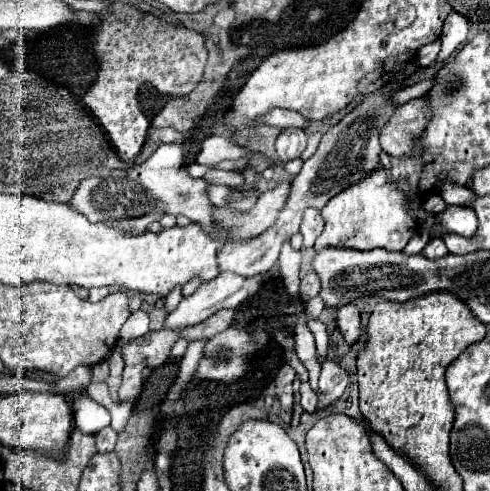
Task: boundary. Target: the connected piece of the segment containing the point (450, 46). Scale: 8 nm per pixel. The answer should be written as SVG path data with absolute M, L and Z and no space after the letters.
M451 12L449 18L447 18L447 22L445 22L445 26L443 26L443 34L441 34L441 44L443 44L443 46L441 46L441 52L439 52L437 60L435 60L433 64L429 64L427 68L433 68L433 66L445 62L445 60L451 56L451 52L453 52L459 44L465 42L467 32L469 32L469 22L467 22L461 14Z

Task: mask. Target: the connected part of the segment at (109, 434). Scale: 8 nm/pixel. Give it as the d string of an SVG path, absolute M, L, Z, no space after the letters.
M103 428L101 432L95 434L95 442L99 452L111 452L117 442L117 432L113 428Z

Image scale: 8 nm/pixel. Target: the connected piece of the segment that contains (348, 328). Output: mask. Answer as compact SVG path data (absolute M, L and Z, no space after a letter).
M345 304L337 310L337 328L347 344L355 344L361 334L359 308L355 304Z

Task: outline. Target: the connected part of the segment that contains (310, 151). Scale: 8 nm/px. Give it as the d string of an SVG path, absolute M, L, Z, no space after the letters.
M316 132L308 136L307 147L300 157L303 161L309 159L315 153L319 145L319 142L321 141L321 138L322 138L322 135L319 132Z

